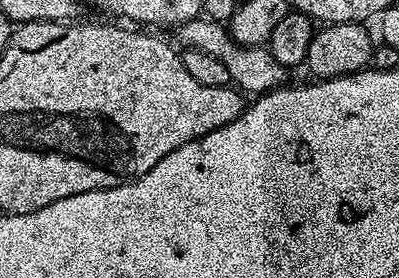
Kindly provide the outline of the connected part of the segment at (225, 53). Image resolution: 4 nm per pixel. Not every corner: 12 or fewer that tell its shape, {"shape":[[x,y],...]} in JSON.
{"shape":[[220,21],[176,26],[178,46],[223,59],[246,94],[286,84],[268,48],[237,44]]}

